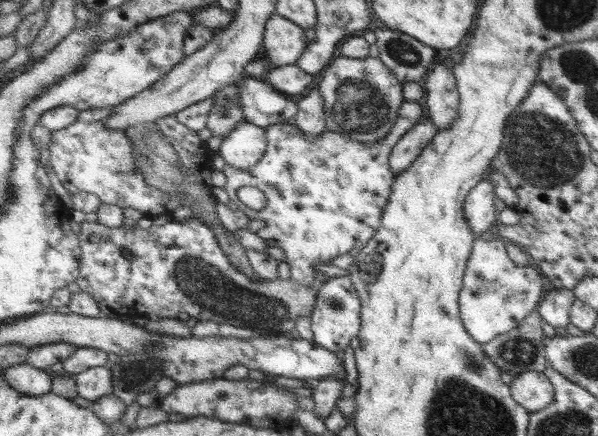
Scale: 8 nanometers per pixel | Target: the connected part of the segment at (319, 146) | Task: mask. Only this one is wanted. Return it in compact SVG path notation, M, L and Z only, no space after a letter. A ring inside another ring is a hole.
M404 101L397 111L397 123L393 130L387 133L385 139L369 145L351 139L349 135L340 132L323 131L317 137L305 135L295 124L277 123L266 128L268 135L268 150L257 166L251 169L239 169L225 165L222 172L226 175L224 190L229 199L249 216L250 220L263 220L266 225L260 229L259 235L269 246L281 248L286 255L286 263L290 268L290 279L302 286L311 287L317 283L318 267L321 264L332 264L337 256L349 254L353 248L362 249L375 236L382 225L381 217L389 203L393 181L396 174L390 166L390 156L393 148L417 119L421 118L421 107L418 102ZM243 186L255 186L266 197L266 205L260 210L248 208L237 199L237 190Z

